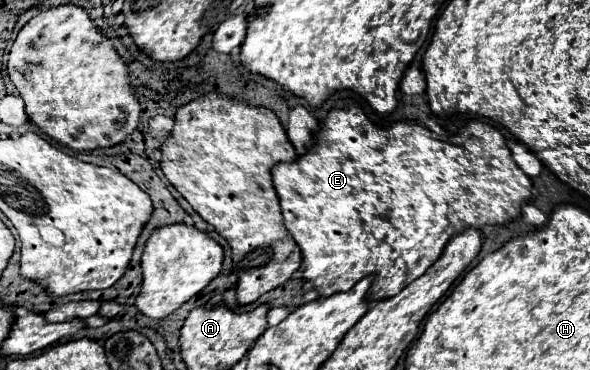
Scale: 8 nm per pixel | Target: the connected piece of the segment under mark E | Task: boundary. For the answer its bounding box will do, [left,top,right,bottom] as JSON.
[271,100,531,300]

